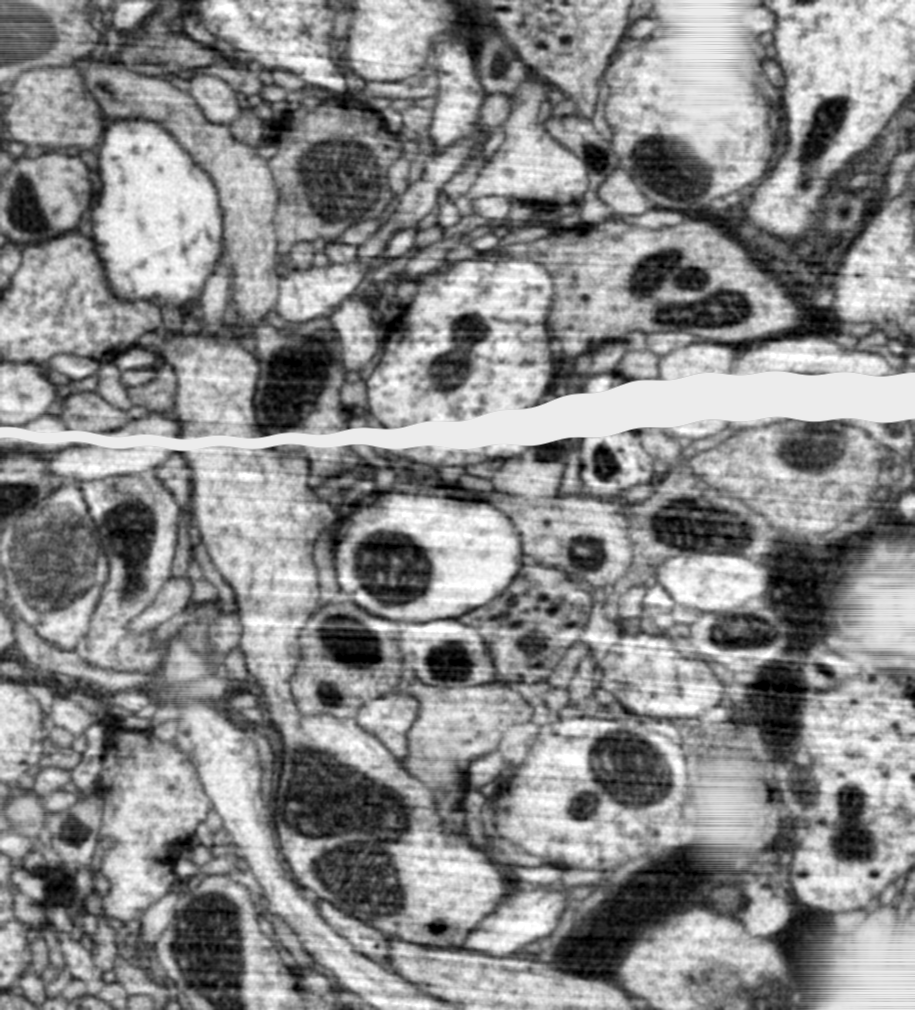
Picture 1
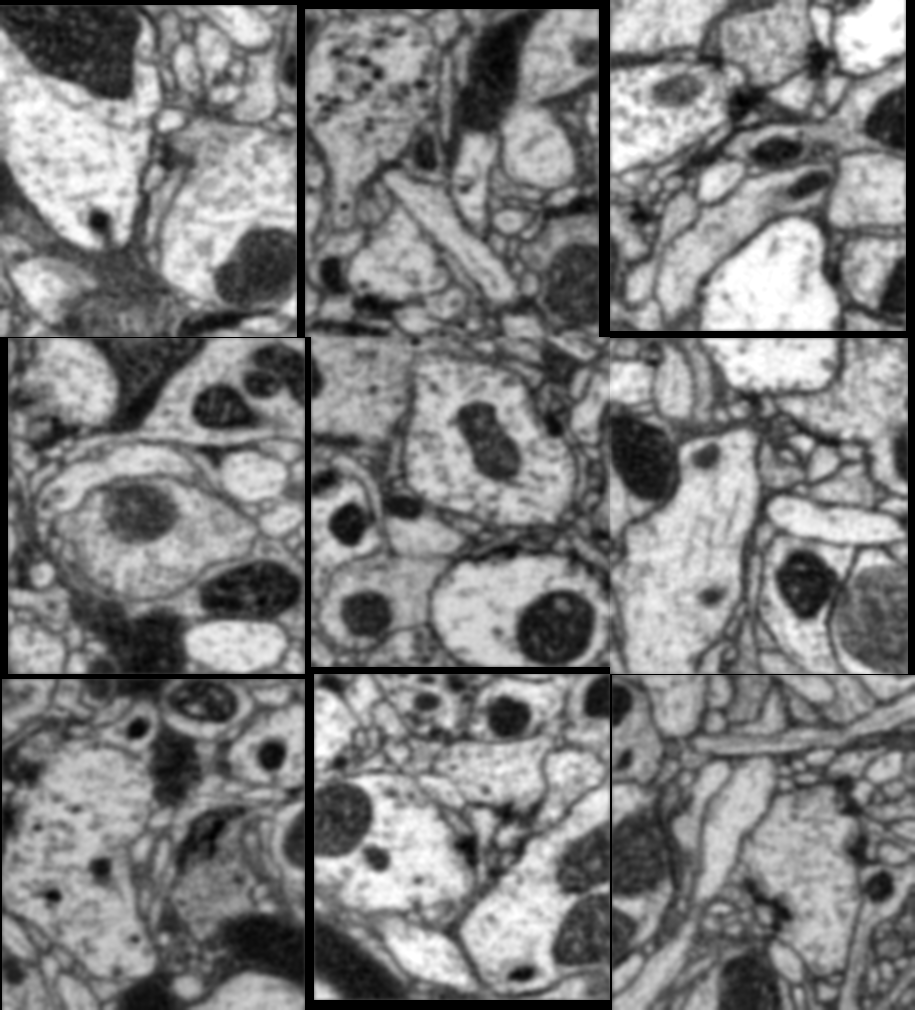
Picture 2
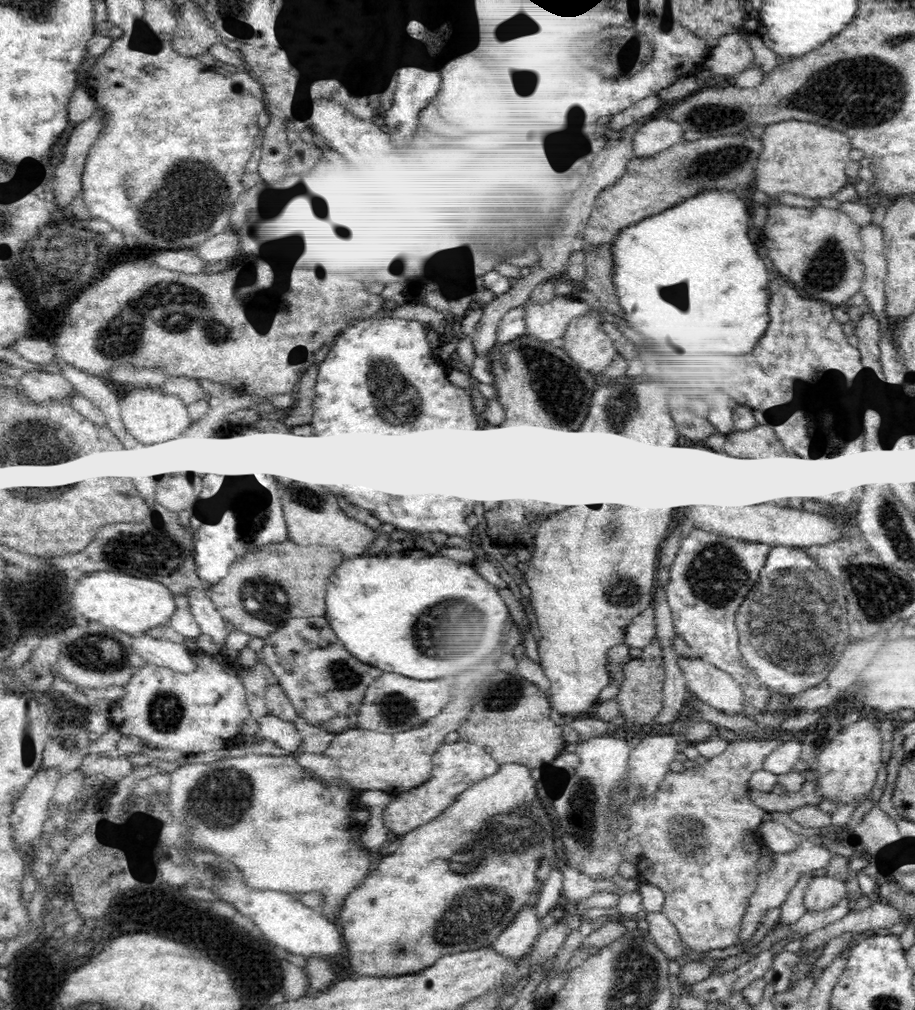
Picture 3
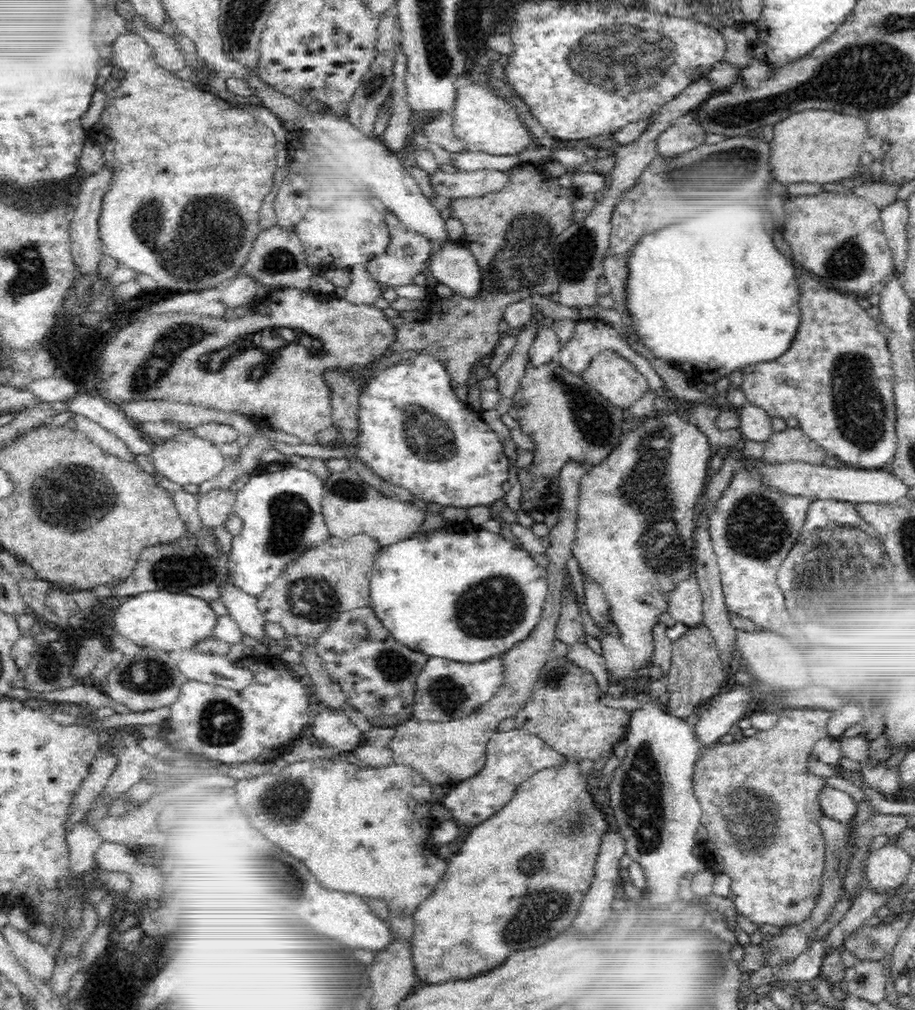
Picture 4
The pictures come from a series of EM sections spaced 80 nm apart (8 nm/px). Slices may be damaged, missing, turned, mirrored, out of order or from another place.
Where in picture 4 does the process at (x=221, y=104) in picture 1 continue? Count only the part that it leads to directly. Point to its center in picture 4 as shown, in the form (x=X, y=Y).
(x=680, y=138)

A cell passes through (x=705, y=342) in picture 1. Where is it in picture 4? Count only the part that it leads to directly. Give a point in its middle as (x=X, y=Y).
(x=189, y=460)

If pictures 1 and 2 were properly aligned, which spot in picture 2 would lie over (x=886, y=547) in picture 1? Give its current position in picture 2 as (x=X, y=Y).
(x=69, y=608)

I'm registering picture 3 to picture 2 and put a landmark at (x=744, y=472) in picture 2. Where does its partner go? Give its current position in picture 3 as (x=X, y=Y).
(x=661, y=416)

